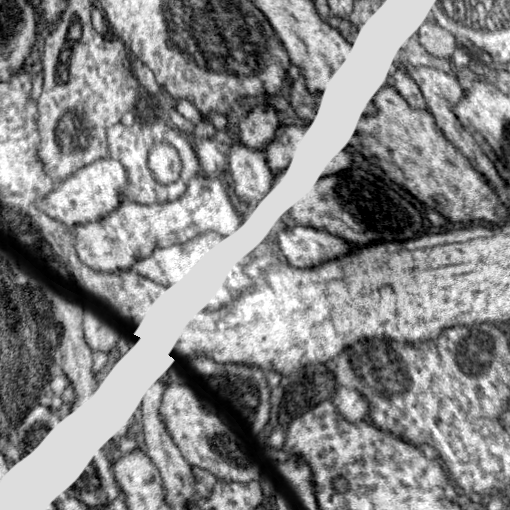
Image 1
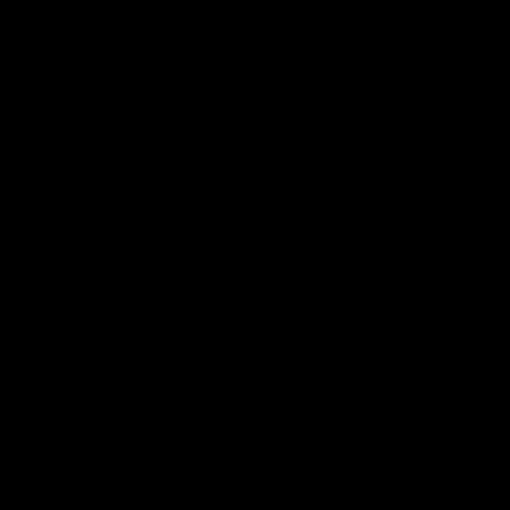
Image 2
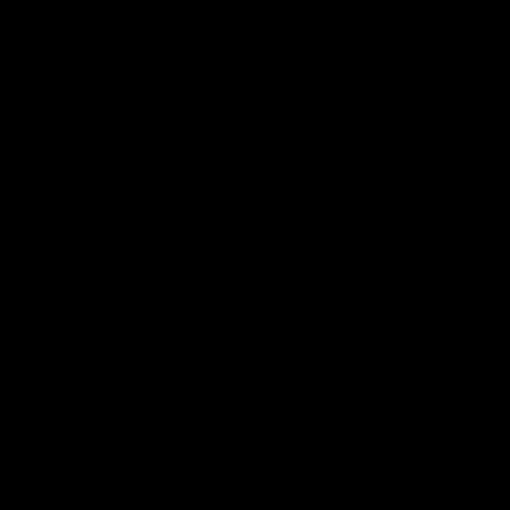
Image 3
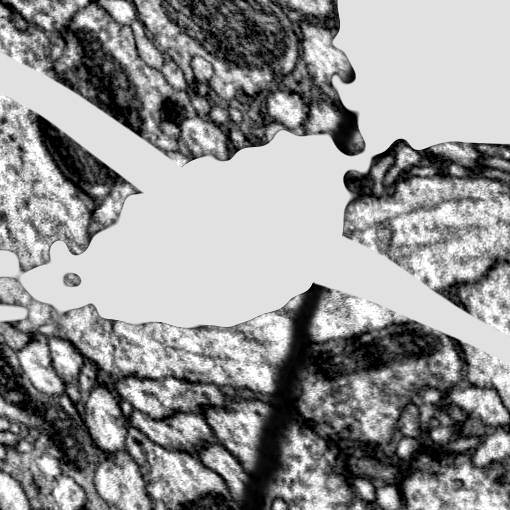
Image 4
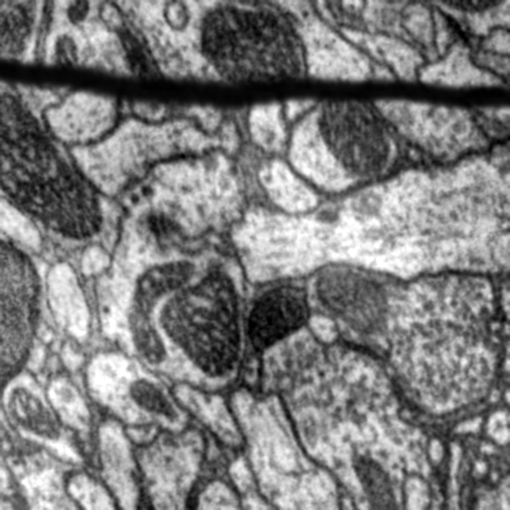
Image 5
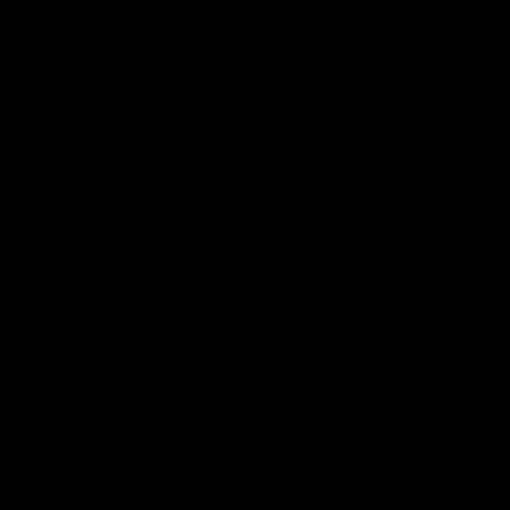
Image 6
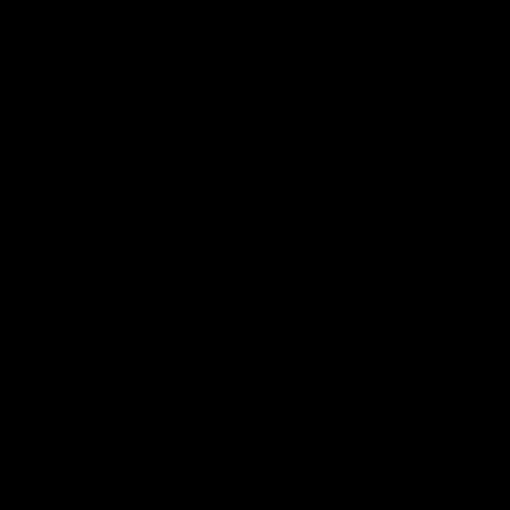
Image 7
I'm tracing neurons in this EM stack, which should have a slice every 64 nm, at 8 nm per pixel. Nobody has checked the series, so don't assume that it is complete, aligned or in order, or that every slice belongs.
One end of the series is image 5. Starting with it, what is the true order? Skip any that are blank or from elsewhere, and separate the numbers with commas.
5, 1, 4

